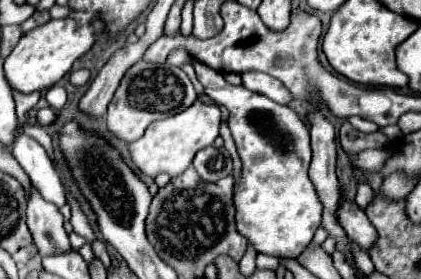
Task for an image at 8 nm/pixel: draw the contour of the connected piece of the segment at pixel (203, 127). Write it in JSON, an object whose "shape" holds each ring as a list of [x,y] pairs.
{"shape":[[[196,100],[186,110],[178,112],[174,116],[168,116],[164,120],[152,122],[146,128],[144,136],[130,144],[132,162],[140,172],[144,172],[152,178],[160,172],[168,172],[170,176],[182,174],[192,164],[192,158],[198,150],[214,144],[214,140],[218,136],[218,126],[220,126],[220,110],[216,106],[204,104],[202,100]]]}

